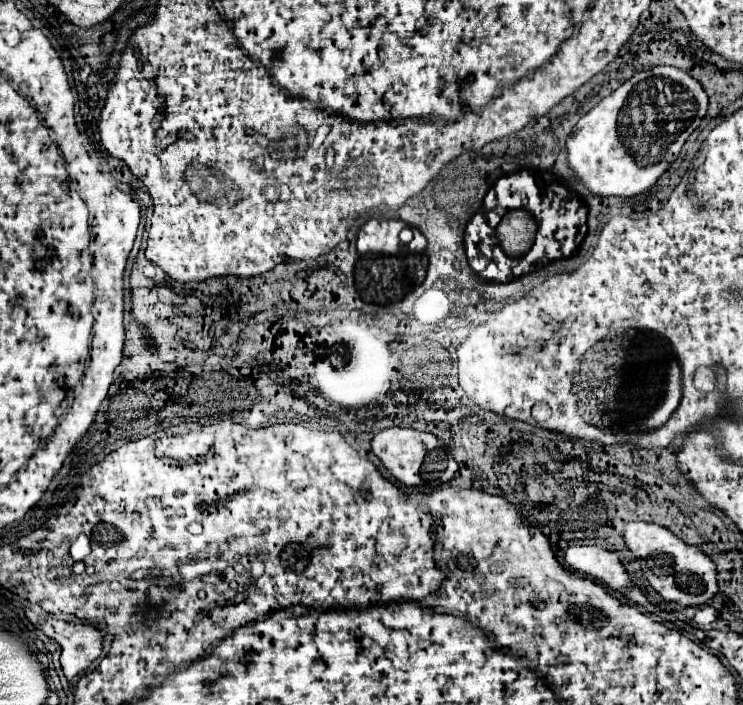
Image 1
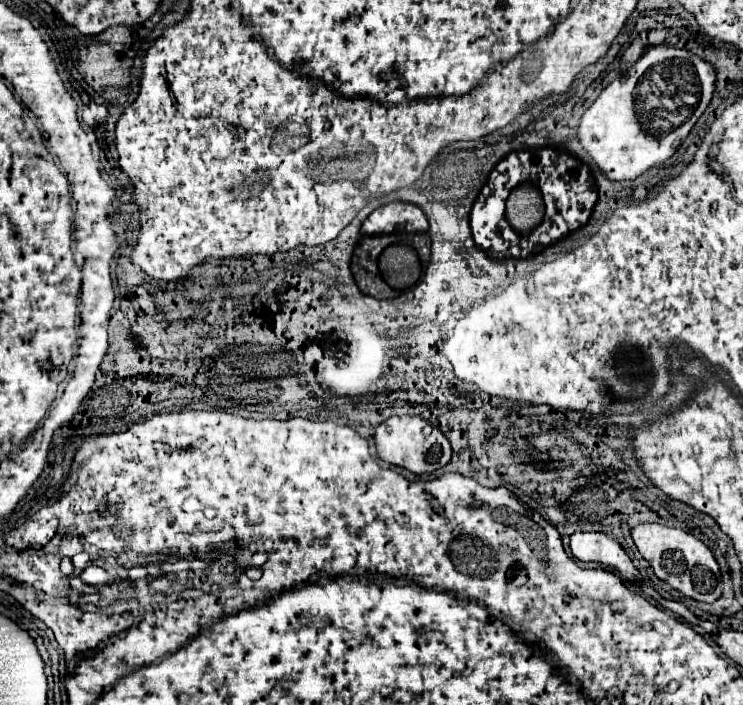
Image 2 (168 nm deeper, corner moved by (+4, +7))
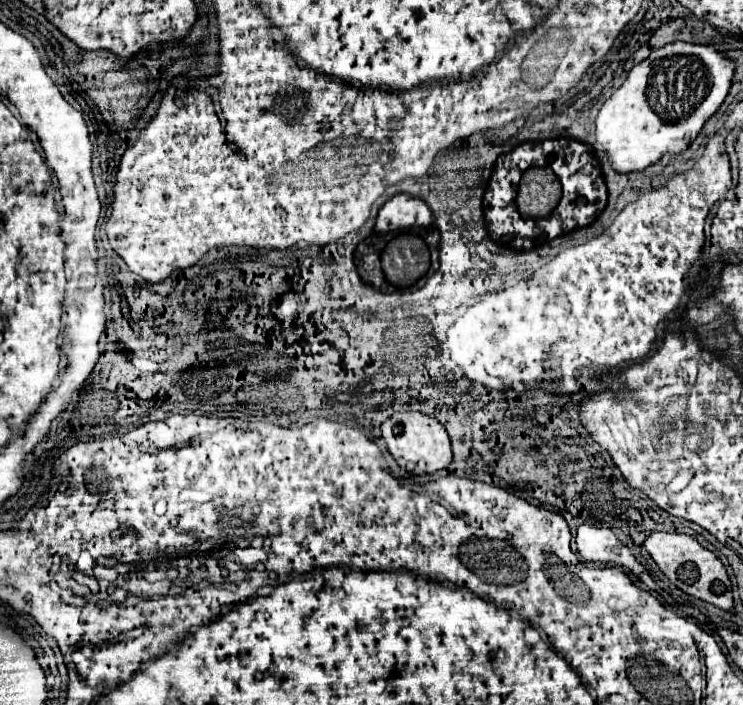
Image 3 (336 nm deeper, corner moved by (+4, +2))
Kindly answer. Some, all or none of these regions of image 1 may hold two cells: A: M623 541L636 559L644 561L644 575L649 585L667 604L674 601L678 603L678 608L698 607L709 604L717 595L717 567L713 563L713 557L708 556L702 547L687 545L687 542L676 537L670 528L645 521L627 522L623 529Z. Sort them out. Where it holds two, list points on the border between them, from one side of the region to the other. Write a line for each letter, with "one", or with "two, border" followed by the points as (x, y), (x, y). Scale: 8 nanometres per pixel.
A: one

